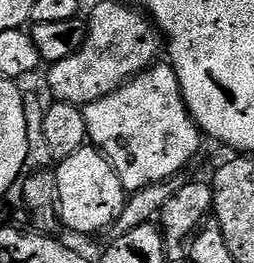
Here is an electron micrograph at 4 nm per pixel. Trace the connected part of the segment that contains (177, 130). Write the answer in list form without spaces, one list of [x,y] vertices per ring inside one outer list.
[[[156,64],[142,70],[137,77],[109,92],[109,96],[101,96],[101,100],[82,107],[82,111],[90,145],[101,151],[109,160],[124,191],[134,192],[149,188],[149,184],[161,184],[165,180],[182,175],[182,170],[194,160],[195,153],[199,150],[201,131],[187,110],[175,70],[169,64]]]

